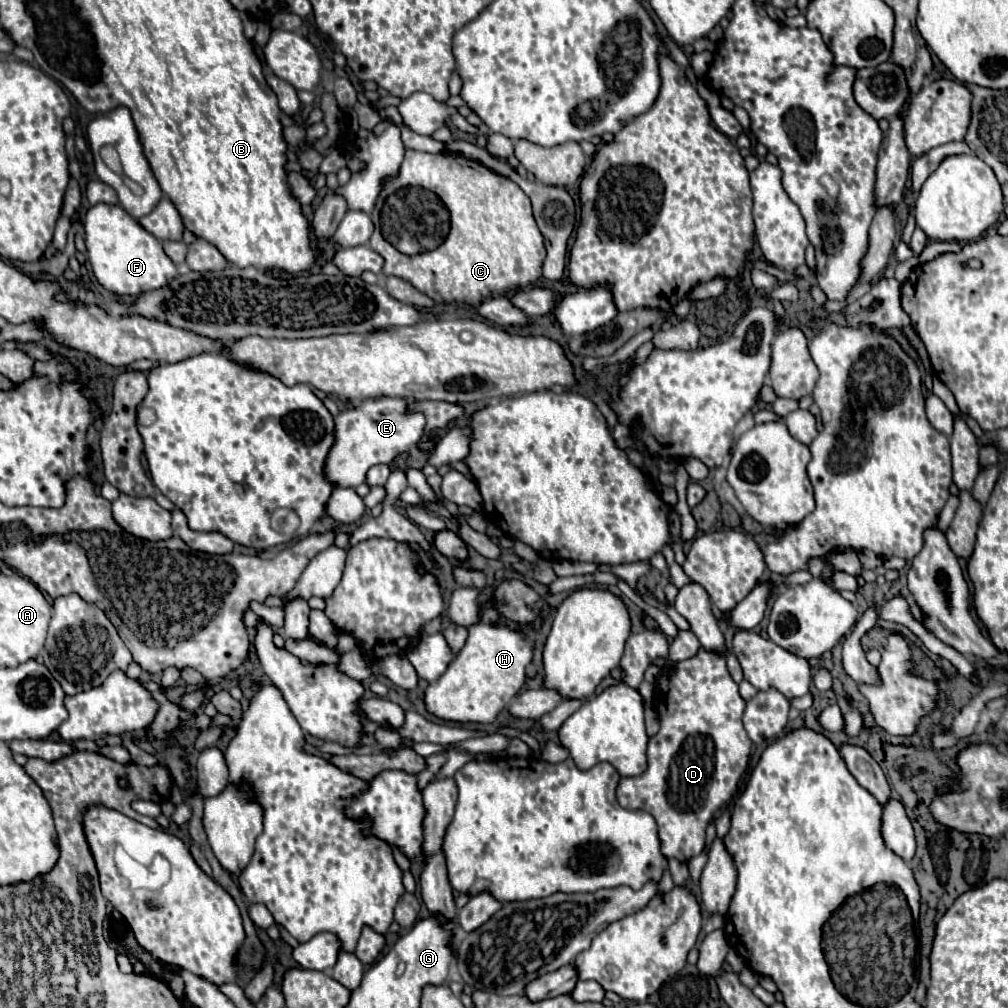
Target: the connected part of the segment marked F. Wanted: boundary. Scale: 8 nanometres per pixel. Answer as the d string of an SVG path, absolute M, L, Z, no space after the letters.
M95 204L85 212L83 218L87 258L93 266L93 274L99 284L119 296L137 296L147 290L165 286L175 278L177 266L163 252L161 242L149 234L135 218L131 218L117 204Z

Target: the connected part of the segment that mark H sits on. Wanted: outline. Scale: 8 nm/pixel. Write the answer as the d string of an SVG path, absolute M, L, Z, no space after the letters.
M475 624L463 650L451 660L447 672L425 690L425 708L433 716L449 722L491 724L497 714L517 696L525 682L525 668L533 660L533 642L521 630L507 624Z

